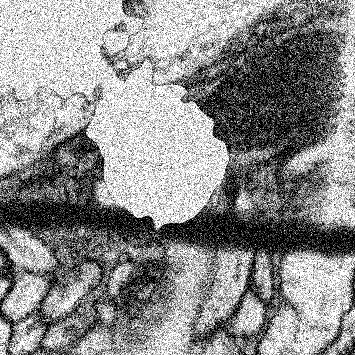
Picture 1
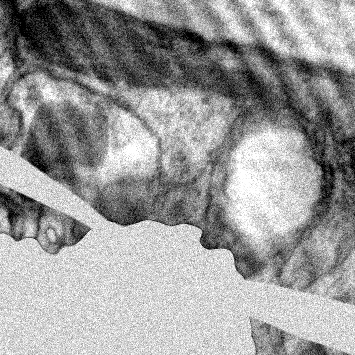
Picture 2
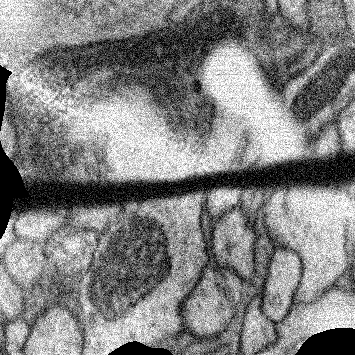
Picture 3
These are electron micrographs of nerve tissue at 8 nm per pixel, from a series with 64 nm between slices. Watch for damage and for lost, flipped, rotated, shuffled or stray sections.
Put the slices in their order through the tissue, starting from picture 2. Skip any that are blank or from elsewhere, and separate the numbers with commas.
2, 1, 3

